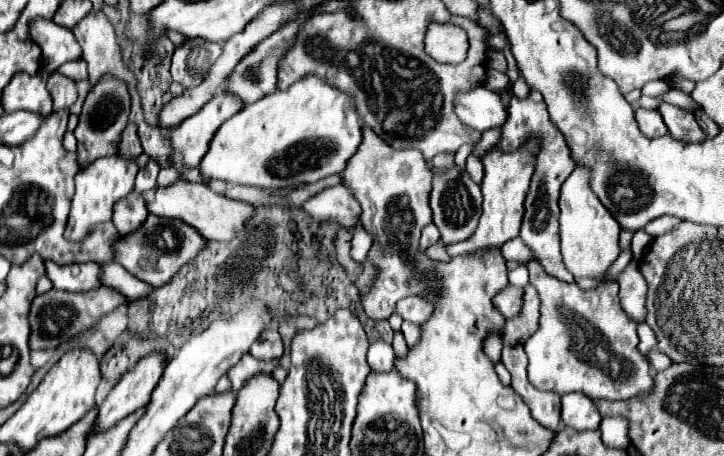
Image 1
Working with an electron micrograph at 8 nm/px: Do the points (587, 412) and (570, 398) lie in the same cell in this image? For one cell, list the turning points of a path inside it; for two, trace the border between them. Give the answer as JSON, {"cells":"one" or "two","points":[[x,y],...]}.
{"cells":"one","points":[[579,407]]}

